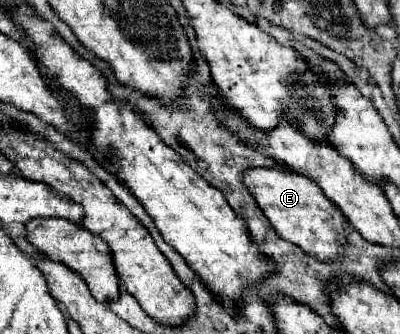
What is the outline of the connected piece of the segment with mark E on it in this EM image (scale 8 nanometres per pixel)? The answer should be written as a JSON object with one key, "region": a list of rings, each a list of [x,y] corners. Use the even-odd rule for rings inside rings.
{"region":[[[251,169],[243,177],[245,187],[257,201],[263,215],[269,219],[273,229],[285,241],[305,249],[317,259],[335,259],[339,251],[347,247],[345,243],[345,215],[323,195],[323,191],[293,171],[283,169]]]}

